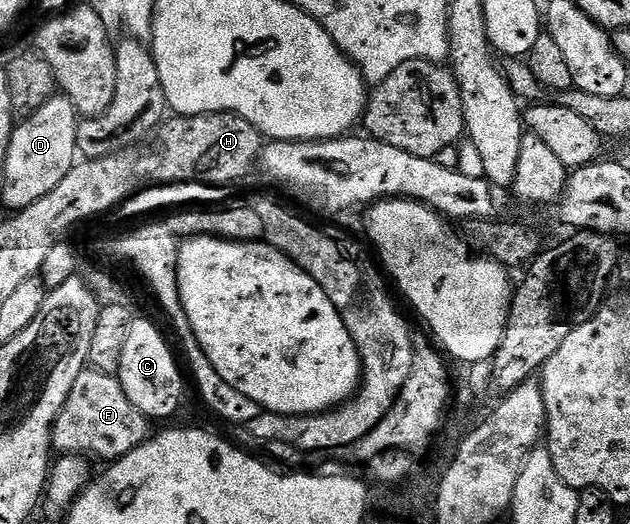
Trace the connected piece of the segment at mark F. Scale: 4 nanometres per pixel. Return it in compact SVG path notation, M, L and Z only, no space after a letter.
M87 369L76 377L76 385L62 406L52 432L52 447L62 455L81 455L113 461L123 459L132 449L151 438L151 420L124 393L113 374Z

